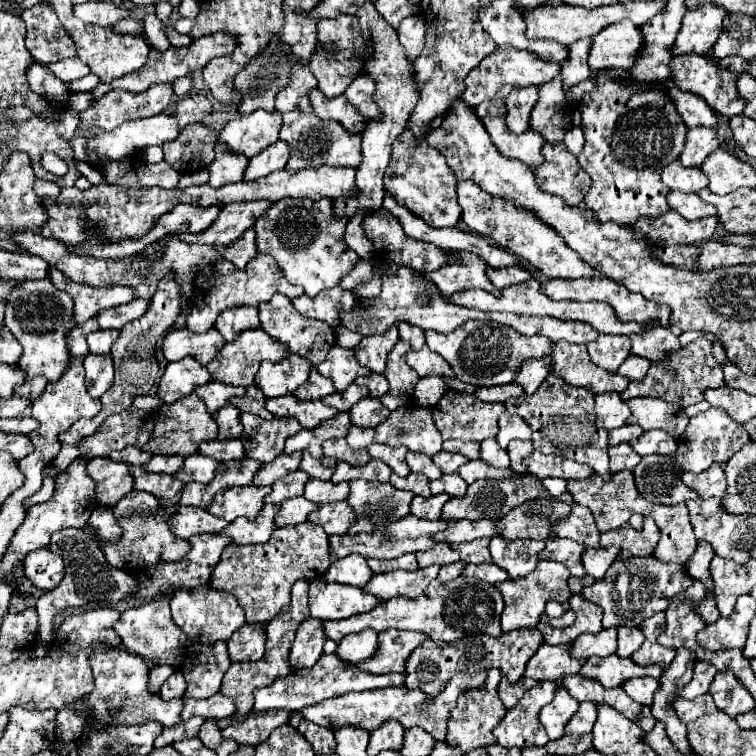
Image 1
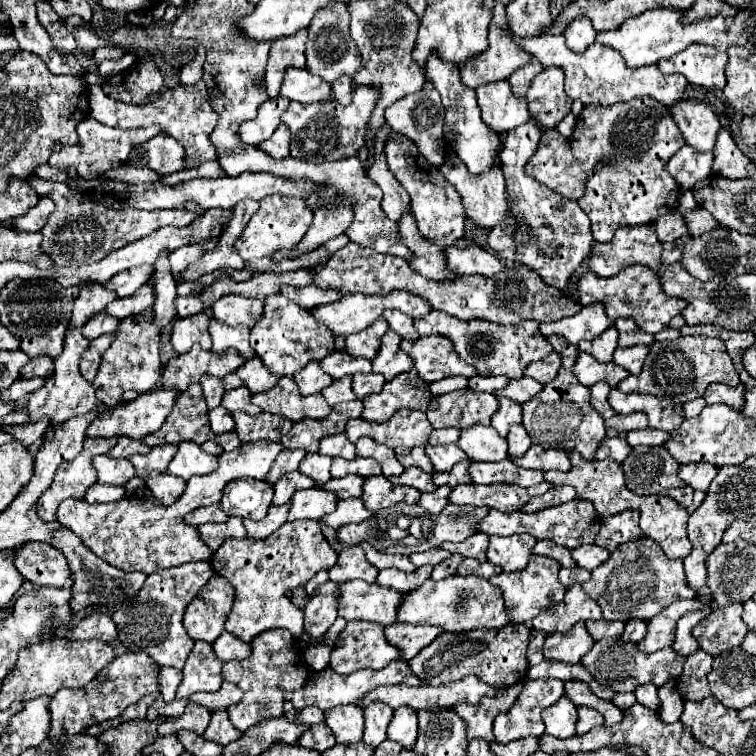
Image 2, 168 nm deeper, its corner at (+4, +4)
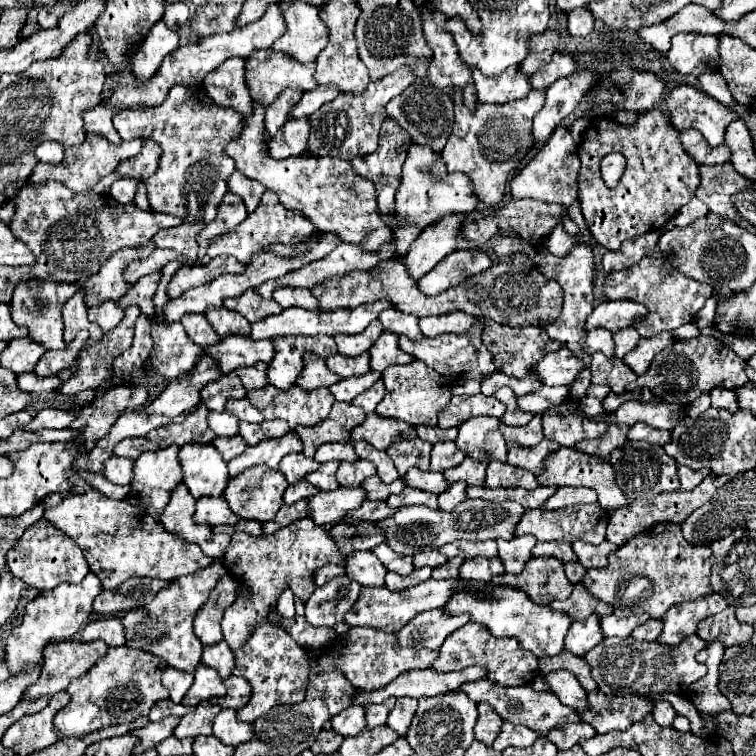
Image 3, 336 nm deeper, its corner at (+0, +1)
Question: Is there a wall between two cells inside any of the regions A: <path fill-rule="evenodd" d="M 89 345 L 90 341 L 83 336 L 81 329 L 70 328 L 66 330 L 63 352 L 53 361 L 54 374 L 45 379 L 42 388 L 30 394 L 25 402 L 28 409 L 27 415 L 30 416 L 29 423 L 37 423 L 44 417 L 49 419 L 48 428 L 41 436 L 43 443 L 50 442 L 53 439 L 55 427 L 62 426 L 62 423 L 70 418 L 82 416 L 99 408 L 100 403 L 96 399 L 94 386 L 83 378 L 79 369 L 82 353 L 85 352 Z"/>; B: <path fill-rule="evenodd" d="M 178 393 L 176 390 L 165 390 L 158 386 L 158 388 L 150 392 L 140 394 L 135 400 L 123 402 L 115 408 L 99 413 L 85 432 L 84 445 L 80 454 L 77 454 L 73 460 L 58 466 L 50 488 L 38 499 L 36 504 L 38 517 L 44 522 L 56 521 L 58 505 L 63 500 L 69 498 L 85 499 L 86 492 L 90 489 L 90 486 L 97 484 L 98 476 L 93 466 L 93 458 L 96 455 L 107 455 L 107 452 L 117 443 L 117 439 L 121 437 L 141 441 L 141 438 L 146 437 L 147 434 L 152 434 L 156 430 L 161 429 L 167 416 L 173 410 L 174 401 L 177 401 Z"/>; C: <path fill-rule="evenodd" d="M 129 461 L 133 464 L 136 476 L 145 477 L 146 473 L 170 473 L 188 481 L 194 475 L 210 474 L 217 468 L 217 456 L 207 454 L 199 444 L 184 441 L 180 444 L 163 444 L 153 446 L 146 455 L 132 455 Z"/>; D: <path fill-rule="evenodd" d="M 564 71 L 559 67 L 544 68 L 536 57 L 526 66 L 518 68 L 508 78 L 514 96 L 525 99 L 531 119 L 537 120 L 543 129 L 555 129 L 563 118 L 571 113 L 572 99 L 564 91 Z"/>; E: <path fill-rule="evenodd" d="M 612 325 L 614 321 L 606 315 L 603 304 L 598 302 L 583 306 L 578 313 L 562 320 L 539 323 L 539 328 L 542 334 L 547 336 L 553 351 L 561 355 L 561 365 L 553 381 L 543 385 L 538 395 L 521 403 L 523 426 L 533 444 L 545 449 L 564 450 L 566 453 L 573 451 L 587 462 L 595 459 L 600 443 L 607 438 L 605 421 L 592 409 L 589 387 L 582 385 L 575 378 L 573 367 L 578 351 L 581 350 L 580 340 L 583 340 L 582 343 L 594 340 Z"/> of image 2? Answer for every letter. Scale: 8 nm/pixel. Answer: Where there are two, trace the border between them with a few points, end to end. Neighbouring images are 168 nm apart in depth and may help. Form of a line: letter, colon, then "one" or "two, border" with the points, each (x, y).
A: one
B: two, border (85, 439), (87, 437), (114, 437), (116, 439)
C: two, border (177, 445), (176, 452), (167, 465), (167, 472)
D: two, border (543, 67), (530, 82), (524, 96), (525, 98)
E: two, border (547, 337), (553, 334), (561, 335), (579, 346)

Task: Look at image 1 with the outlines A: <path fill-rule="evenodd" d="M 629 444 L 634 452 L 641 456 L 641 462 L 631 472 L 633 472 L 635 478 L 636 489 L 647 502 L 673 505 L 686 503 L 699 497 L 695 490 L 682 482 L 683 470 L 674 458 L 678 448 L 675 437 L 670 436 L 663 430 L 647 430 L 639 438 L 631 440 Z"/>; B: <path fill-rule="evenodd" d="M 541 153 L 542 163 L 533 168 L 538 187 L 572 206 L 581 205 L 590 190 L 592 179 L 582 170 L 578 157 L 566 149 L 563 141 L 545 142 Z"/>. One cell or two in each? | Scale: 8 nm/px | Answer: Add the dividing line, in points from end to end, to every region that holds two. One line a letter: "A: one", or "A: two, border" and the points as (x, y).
A: two, border (641, 457), (649, 454), (662, 454), (673, 457)
B: one

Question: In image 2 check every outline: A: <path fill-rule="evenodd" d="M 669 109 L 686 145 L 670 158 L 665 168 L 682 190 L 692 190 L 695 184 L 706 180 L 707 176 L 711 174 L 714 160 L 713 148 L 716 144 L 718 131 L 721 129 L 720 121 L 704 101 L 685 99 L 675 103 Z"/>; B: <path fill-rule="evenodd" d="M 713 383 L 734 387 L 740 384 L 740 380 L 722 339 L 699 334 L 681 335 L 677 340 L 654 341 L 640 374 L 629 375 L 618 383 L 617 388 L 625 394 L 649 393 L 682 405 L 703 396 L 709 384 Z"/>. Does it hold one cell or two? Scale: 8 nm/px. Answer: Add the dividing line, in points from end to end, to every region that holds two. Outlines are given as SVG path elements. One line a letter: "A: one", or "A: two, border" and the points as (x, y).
A: two, border (686, 145), (691, 145), (697, 151), (712, 153)
B: one

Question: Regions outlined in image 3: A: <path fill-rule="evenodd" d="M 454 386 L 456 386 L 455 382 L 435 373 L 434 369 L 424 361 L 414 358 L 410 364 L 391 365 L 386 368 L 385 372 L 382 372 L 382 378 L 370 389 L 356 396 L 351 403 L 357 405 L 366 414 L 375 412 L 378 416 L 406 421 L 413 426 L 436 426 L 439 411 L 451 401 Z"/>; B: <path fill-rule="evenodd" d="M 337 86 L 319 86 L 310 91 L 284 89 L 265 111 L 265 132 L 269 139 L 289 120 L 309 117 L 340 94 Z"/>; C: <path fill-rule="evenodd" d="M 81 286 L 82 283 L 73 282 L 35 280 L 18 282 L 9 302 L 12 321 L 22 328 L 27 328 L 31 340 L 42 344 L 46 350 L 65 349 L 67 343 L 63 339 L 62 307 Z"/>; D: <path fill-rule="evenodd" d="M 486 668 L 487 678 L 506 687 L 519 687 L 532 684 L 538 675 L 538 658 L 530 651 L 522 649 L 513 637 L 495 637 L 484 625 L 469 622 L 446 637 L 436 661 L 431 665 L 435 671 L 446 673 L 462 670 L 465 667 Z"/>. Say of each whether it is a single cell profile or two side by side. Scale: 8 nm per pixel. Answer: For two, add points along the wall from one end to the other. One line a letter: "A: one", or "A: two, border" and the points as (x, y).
A: two, border (381, 378), (384, 385), (384, 393), (377, 403), (375, 411)
B: two, border (303, 92), (288, 111), (288, 120)
C: one
D: one

